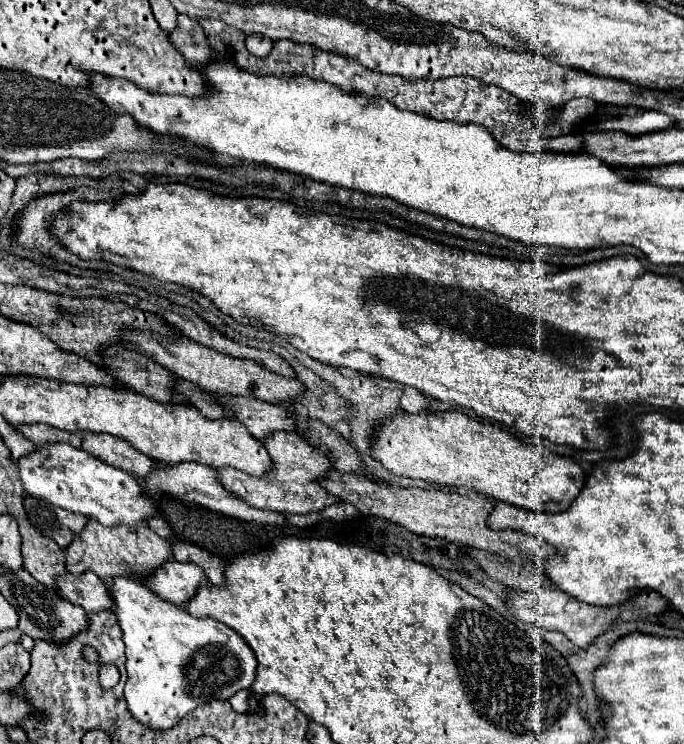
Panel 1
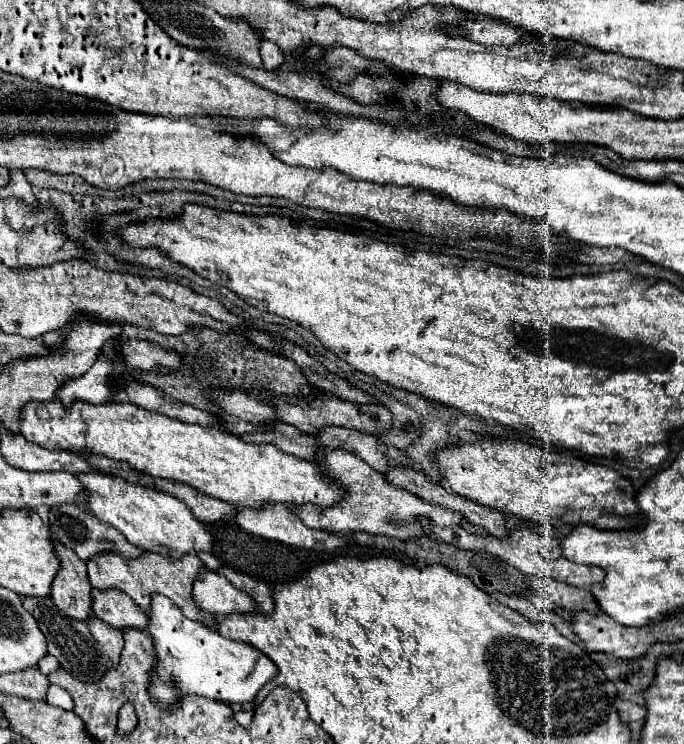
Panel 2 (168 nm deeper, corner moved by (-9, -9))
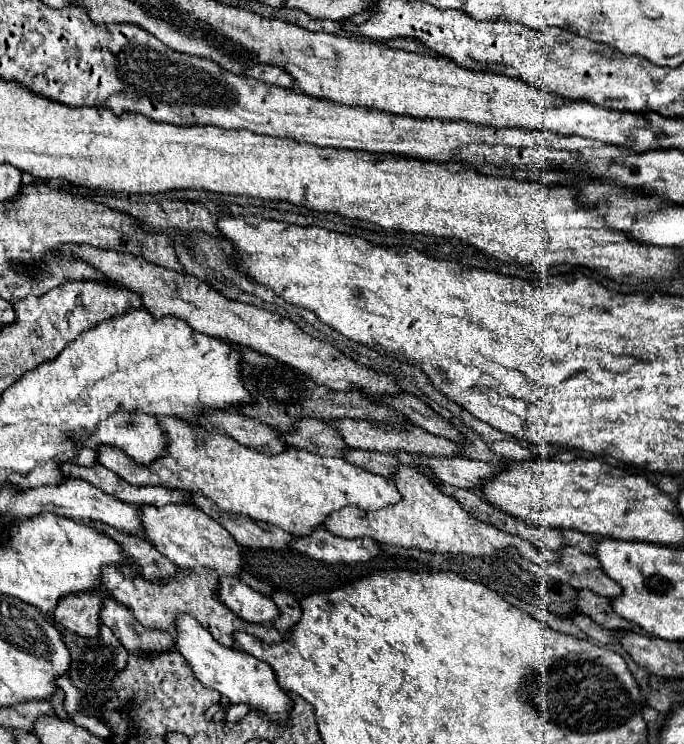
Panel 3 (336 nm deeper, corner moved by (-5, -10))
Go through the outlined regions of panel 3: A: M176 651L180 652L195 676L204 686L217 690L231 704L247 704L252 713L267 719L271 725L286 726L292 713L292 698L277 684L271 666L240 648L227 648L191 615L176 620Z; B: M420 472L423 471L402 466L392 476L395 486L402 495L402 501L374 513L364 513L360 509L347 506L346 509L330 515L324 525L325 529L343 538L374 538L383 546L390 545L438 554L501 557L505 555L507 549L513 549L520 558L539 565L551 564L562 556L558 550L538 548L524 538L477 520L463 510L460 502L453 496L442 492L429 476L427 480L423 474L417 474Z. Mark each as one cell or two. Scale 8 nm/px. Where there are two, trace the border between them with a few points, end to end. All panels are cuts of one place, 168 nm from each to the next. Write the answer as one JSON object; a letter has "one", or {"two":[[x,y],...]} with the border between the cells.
{"A":"one","B":"one"}

